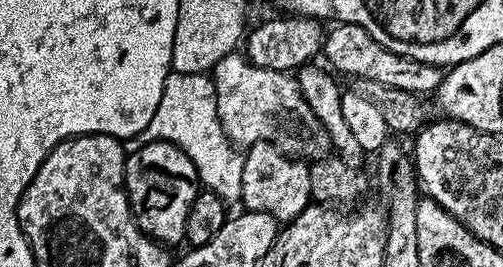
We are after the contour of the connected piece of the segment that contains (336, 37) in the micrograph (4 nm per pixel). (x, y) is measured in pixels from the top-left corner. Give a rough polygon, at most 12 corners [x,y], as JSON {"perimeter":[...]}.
{"perimeter":[[357,24],[326,31],[326,65],[358,80],[420,96],[440,67],[377,44]]}

